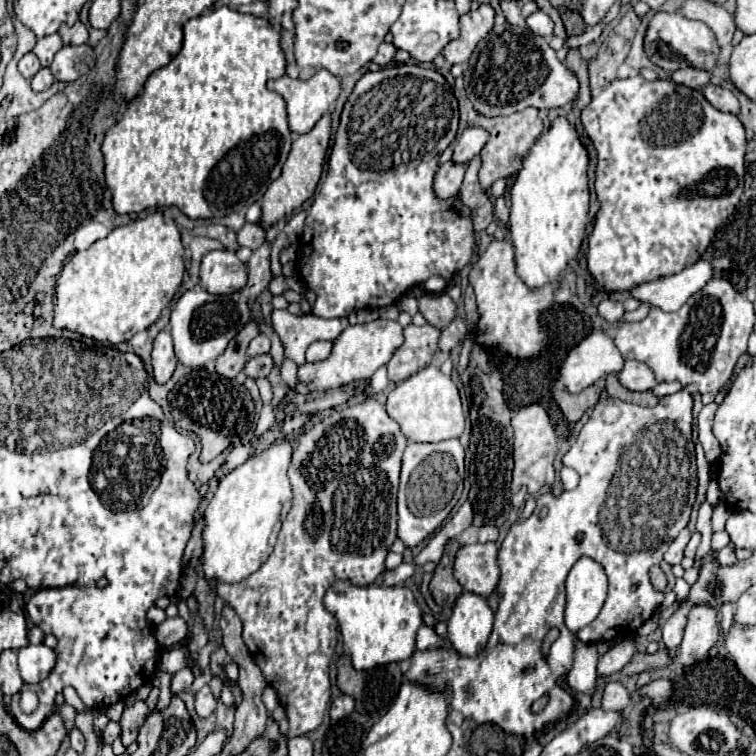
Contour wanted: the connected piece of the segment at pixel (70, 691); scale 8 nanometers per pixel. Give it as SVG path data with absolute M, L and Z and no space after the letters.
M66 687L62 692L65 702L73 706L78 713L86 712L88 710L88 707L83 705L83 702L73 687Z

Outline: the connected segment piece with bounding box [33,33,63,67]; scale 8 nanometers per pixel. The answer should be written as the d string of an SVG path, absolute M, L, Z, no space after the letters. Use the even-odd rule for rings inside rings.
M53 33L53 35L47 35L47 37L39 39L37 45L35 45L35 49L33 49L33 53L39 57L39 61L41 61L43 67L49 67L51 61L53 61L53 57L55 57L55 53L57 53L61 47L63 47L61 37L59 37L57 33Z

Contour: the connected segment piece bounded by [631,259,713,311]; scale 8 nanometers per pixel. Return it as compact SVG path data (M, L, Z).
M699 259L675 275L659 277L655 281L637 285L635 289L631 289L631 297L661 311L677 311L689 297L693 297L693 293L701 291L711 279L713 267L709 265L709 261Z

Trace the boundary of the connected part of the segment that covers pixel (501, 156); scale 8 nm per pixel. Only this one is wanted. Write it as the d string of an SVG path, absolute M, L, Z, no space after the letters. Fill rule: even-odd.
M533 107L523 109L519 113L513 113L509 117L491 117L491 119L479 117L475 121L475 125L481 125L483 129L489 131L489 141L485 143L485 147L481 151L483 165L479 171L479 179L481 179L481 185L485 189L489 189L501 177L515 175L521 169L523 159L527 157L529 149L533 147L533 141L537 141L537 137L541 137L541 133L545 131L545 123L539 119L537 109L533 109Z

